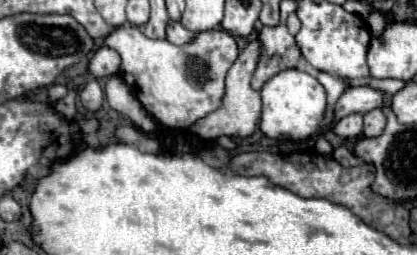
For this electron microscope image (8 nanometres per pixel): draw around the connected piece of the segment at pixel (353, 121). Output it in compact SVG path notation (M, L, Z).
M352 113L340 119L332 131L340 137L358 137L362 135L362 127L364 127L364 117L360 113Z

